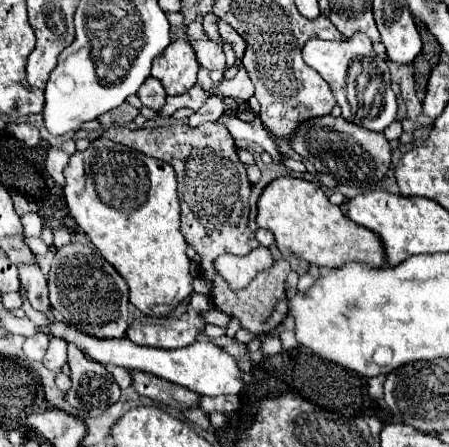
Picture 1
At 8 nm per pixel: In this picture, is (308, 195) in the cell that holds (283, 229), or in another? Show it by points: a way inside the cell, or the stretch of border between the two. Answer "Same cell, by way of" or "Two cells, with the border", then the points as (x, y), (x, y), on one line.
Same cell, by way of (304, 215)

